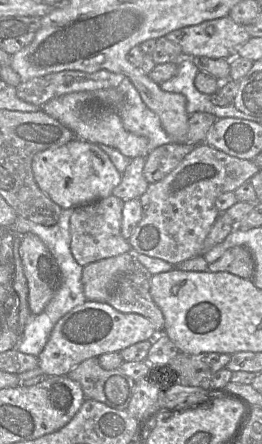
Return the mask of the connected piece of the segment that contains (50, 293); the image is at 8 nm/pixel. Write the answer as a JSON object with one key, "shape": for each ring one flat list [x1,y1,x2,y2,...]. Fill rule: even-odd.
{"shape":[[36,235,21,236,19,253,28,285,29,308,38,315,60,288,62,275,55,258]]}

